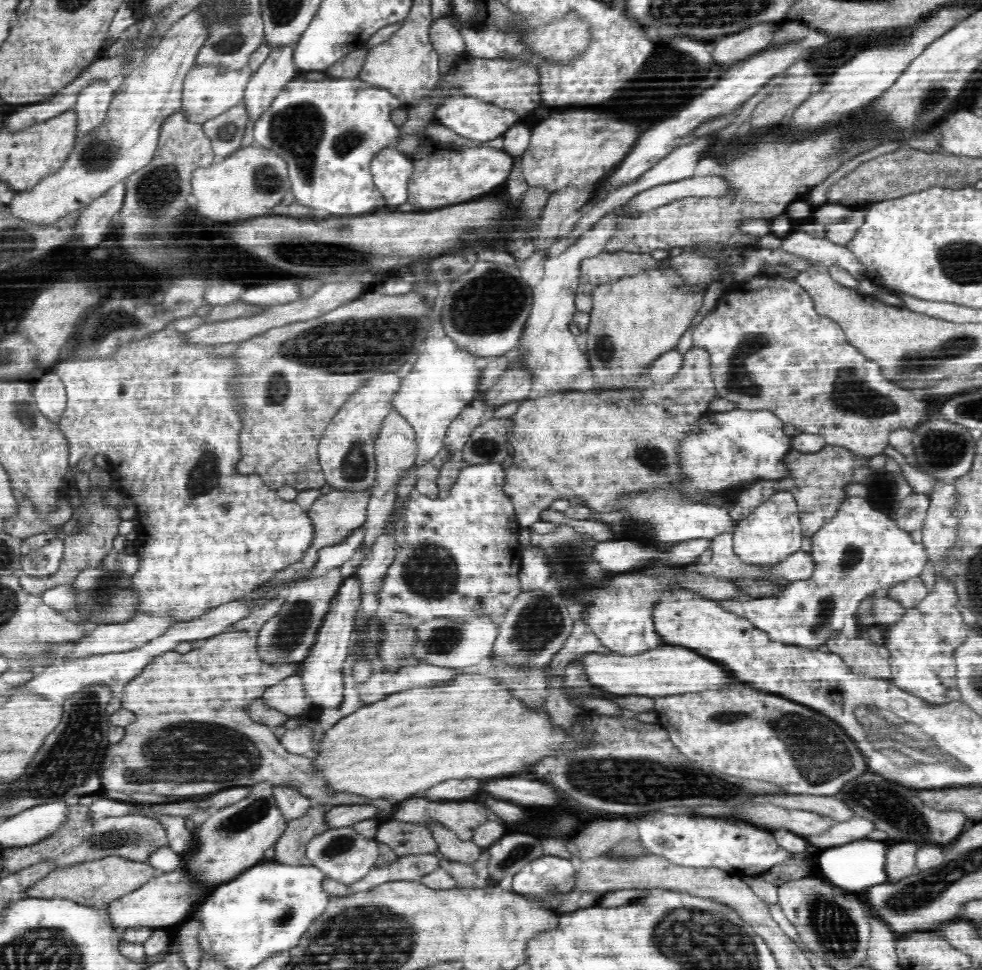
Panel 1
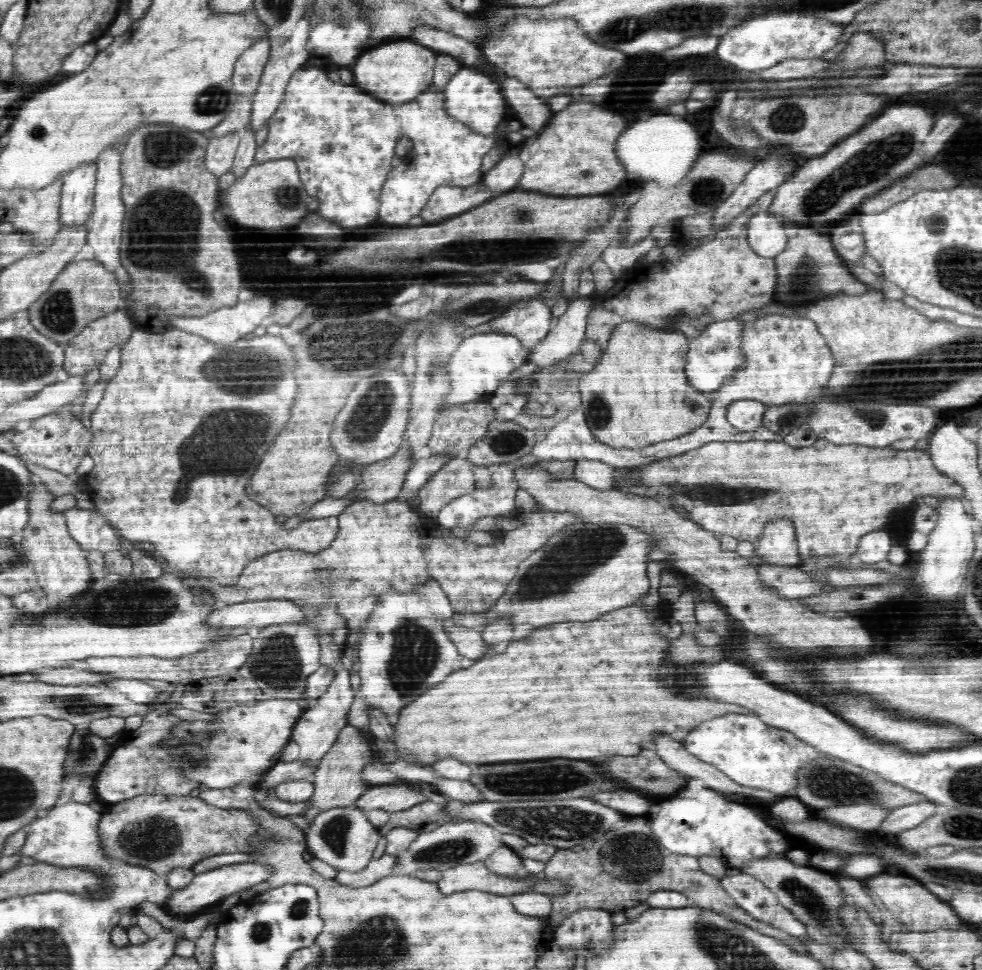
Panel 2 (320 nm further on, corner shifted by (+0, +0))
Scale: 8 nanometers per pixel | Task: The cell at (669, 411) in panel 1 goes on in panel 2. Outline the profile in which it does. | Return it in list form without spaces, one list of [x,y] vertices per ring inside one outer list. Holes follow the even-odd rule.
[[[818,439],[812,446],[794,448],[786,441],[752,440],[746,442],[710,441],[674,457],[648,461],[638,468],[615,468],[616,487],[623,490],[623,476],[630,471],[638,475],[642,486],[634,486],[635,495],[656,499],[665,504],[676,503],[690,512],[690,519],[716,534],[728,534],[736,540],[746,540],[754,547],[762,530],[772,520],[788,518],[796,528],[800,562],[814,557],[850,558],[858,542],[868,532],[880,530],[892,510],[915,505],[915,500],[932,496],[965,499],[964,488],[954,479],[934,467],[927,450],[895,450],[891,447],[838,446]]]

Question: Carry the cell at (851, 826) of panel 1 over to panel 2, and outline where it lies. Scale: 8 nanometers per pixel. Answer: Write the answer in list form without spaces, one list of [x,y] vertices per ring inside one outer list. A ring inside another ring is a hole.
[[[922,801],[918,802],[918,804],[910,804],[910,806],[901,806],[896,810],[892,810],[888,814],[888,818],[884,818],[884,822],[880,824],[880,828],[876,832],[897,835],[922,824],[934,814],[936,814],[936,803],[932,801]]]

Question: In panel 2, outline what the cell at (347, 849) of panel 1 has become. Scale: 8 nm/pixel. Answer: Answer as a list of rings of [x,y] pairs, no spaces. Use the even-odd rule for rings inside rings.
[[[356,806],[333,808],[314,814],[313,823],[305,833],[307,849],[315,858],[338,868],[340,871],[356,872],[366,868],[380,840],[378,827],[368,820],[367,812]]]

